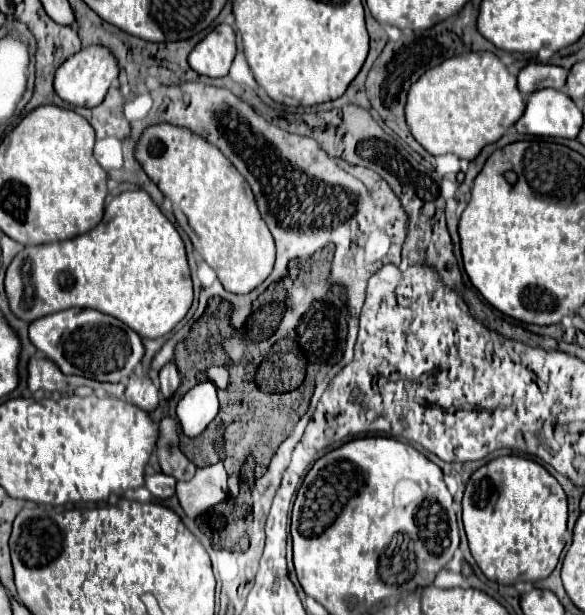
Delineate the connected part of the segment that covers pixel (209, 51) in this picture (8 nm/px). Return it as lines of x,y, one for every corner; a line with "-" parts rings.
223,23
215,27
189,55
189,65
207,77
225,77
235,59
235,31

